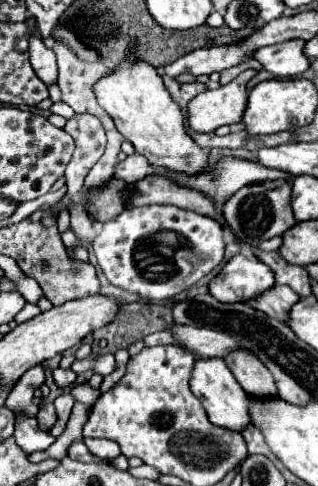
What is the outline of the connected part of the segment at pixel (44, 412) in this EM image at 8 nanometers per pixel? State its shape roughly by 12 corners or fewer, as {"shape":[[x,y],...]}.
{"shape":[[53,404],[39,408],[39,428],[49,432],[57,420]]}

